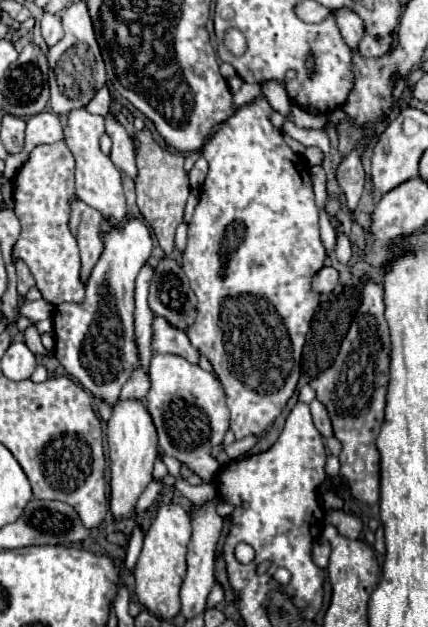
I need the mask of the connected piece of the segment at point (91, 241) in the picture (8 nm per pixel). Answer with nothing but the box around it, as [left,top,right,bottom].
[69,199,111,281]

